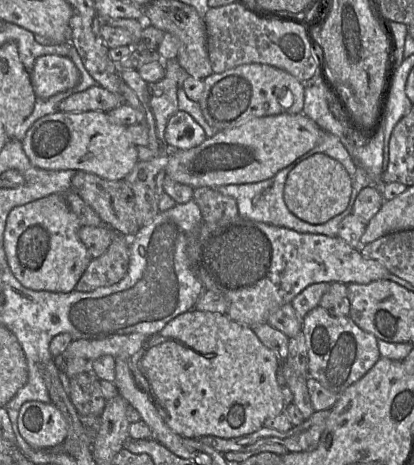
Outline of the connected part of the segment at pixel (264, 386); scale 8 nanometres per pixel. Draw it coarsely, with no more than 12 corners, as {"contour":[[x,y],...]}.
{"contour":[[193,308],[129,358],[175,433],[229,439],[284,411],[253,328]]}

